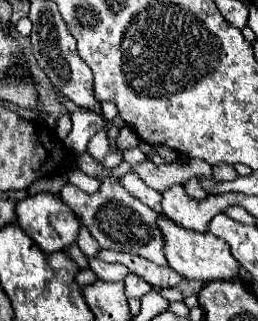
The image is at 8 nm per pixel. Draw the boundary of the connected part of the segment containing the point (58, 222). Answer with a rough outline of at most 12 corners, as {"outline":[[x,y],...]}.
{"outline":[[53,193],[17,203],[17,223],[45,253],[77,241],[81,223]]}

